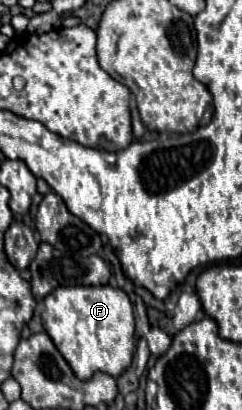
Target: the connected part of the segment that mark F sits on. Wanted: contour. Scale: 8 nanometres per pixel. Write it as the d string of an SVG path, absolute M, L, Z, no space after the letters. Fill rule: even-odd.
M110 285L58 287L44 297L44 331L78 379L92 379L98 371L116 379L130 367L136 351L134 318L128 295Z

